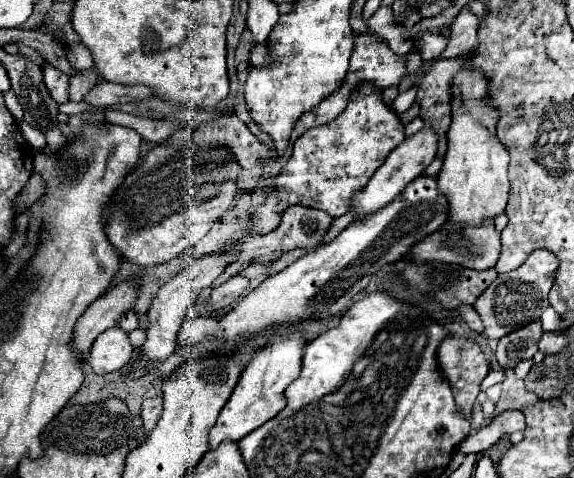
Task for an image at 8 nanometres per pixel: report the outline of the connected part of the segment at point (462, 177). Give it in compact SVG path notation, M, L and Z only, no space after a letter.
M461 70L453 78L453 122L447 132L449 148L443 168L437 174L437 188L447 196L449 204L447 224L483 224L485 220L495 220L507 206L509 154L495 138L499 116L491 104L483 102L485 94L487 78L479 72Z

